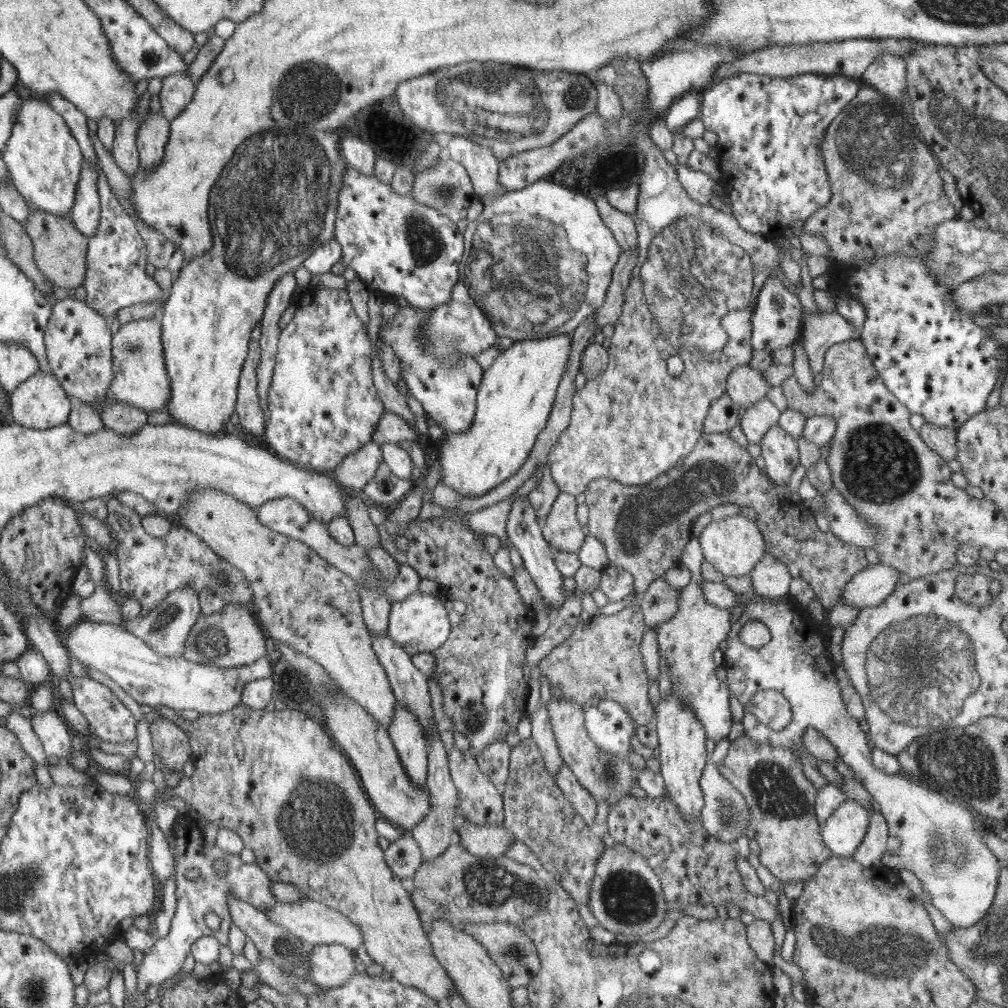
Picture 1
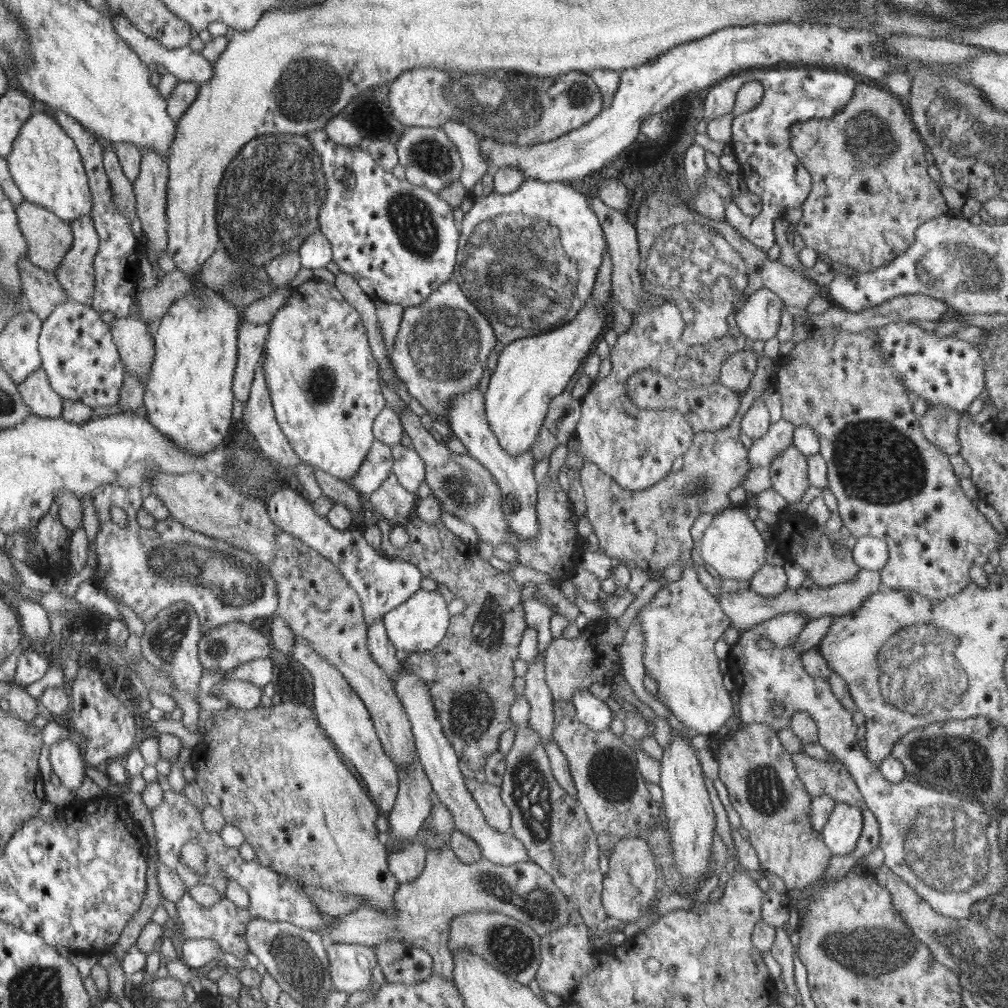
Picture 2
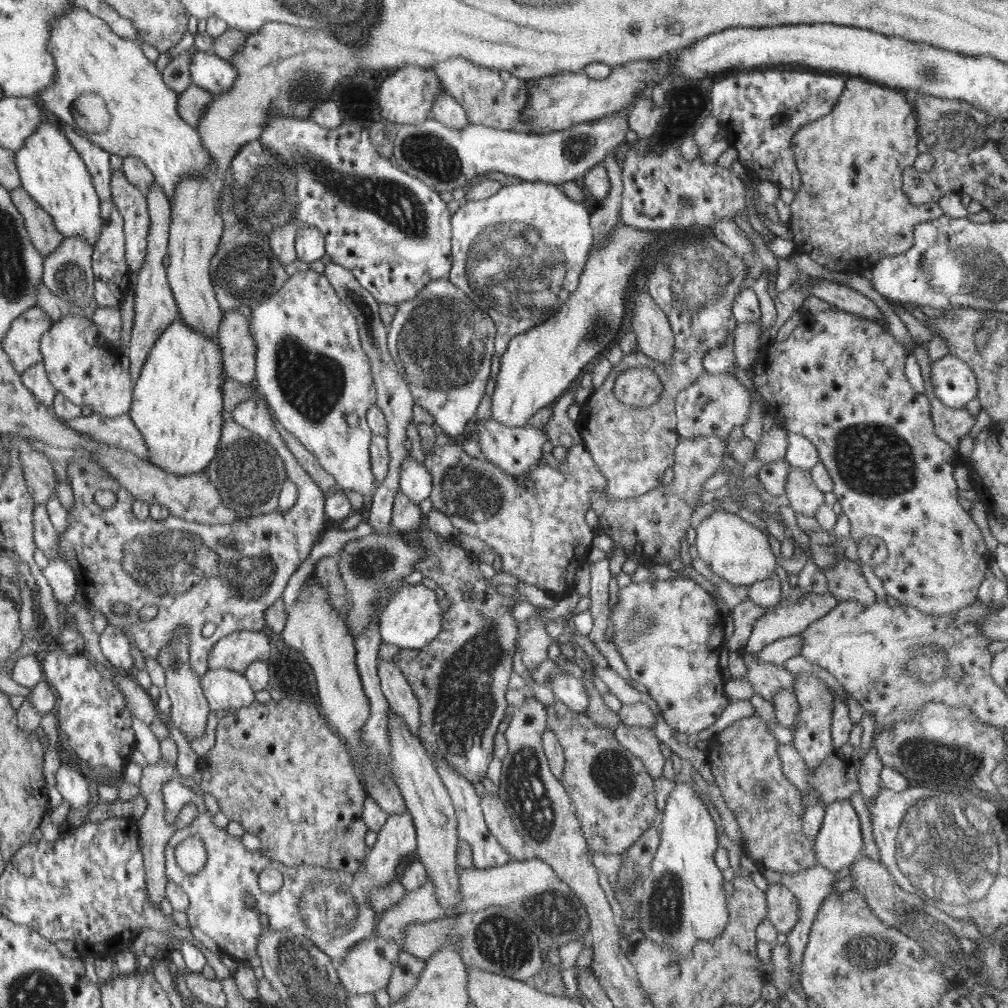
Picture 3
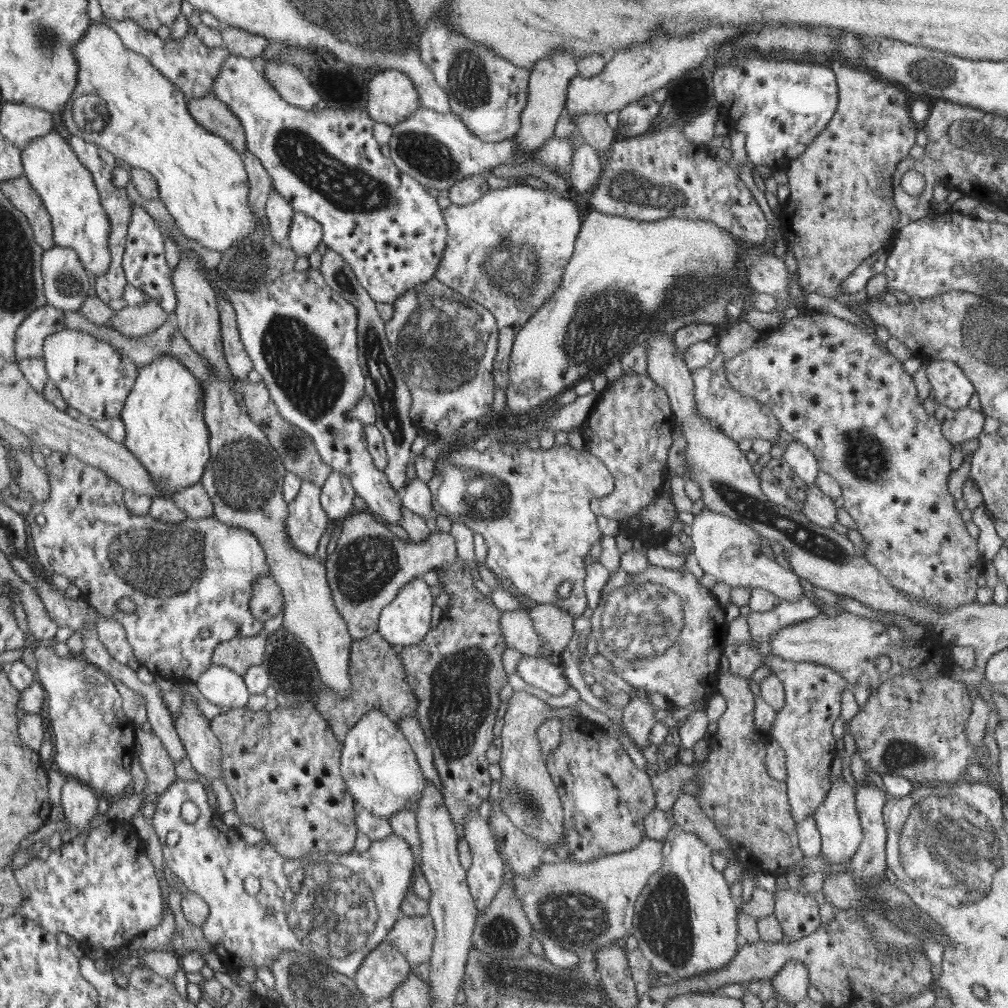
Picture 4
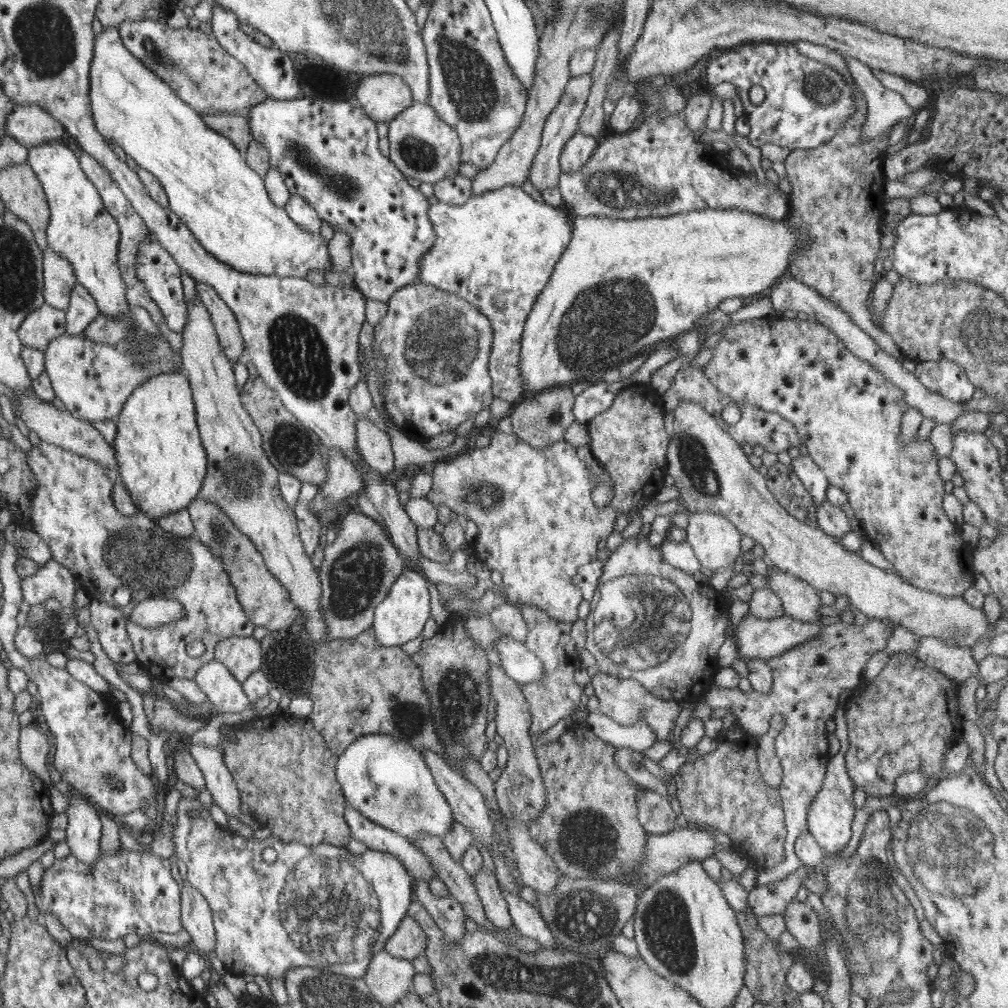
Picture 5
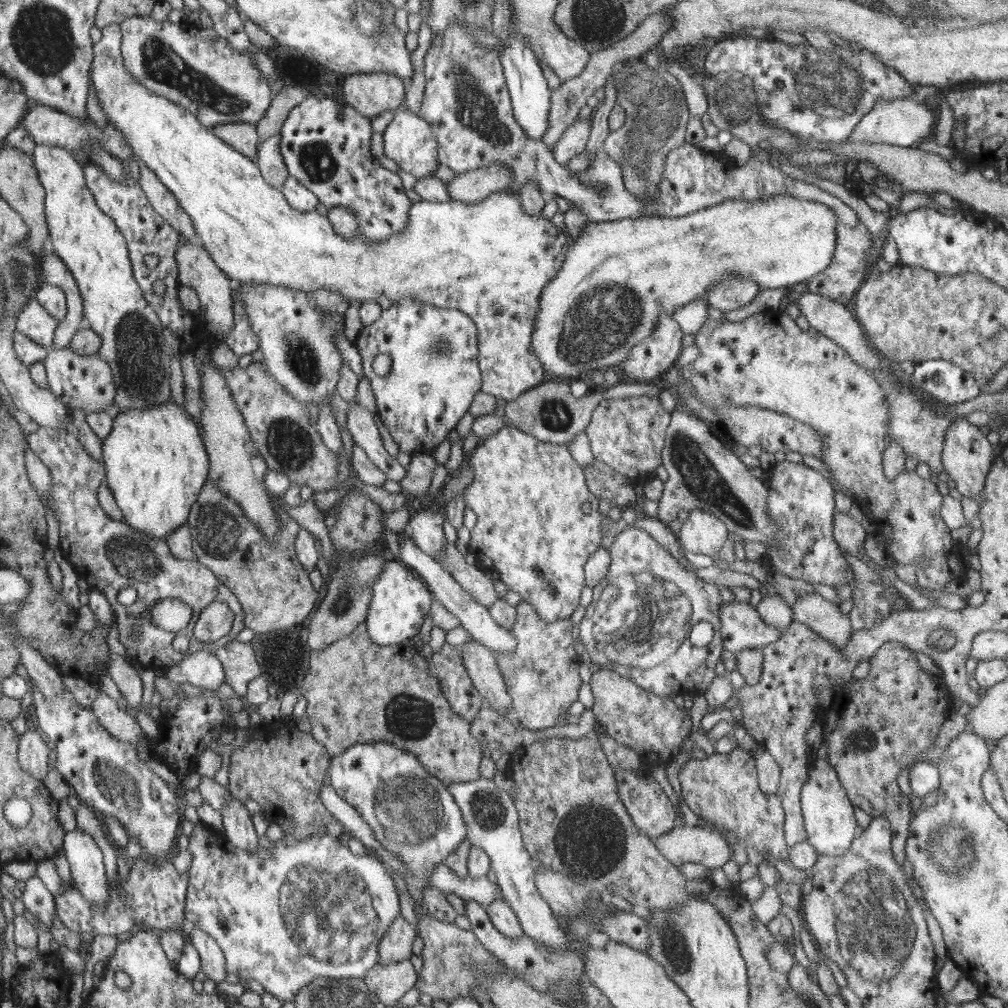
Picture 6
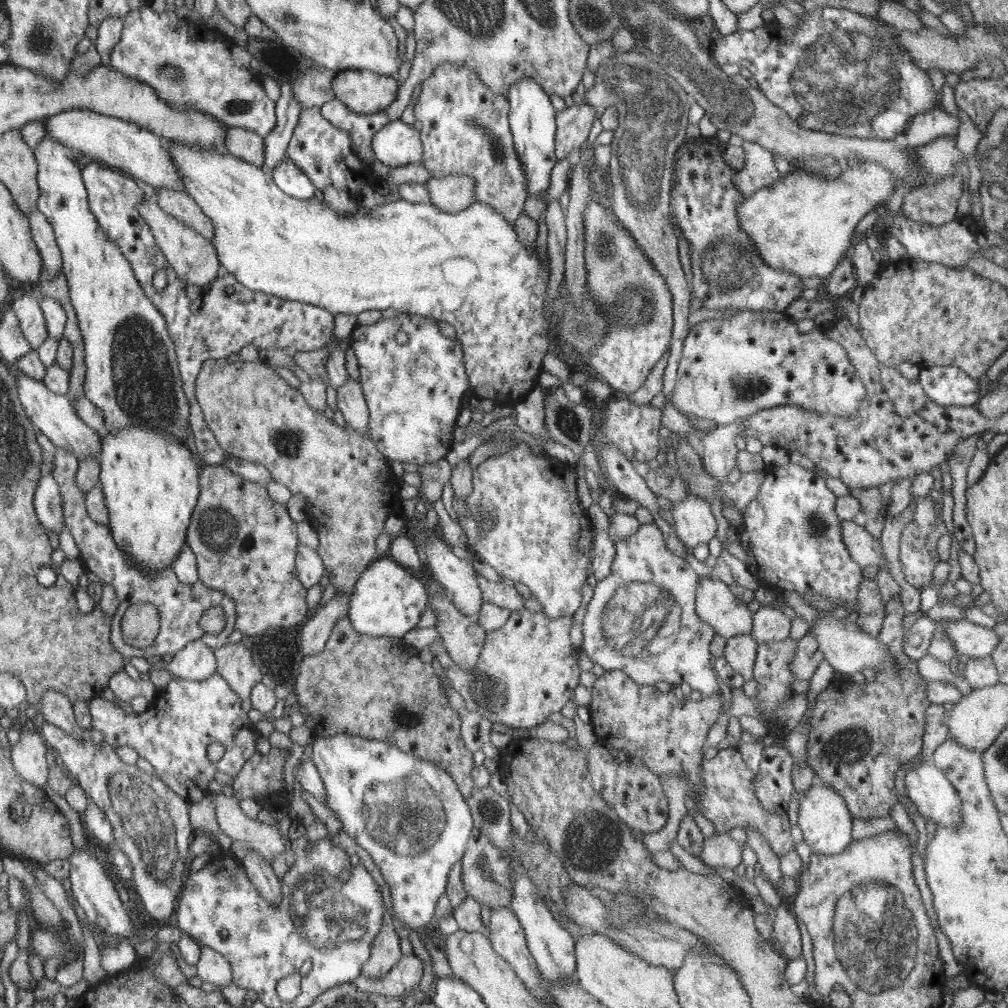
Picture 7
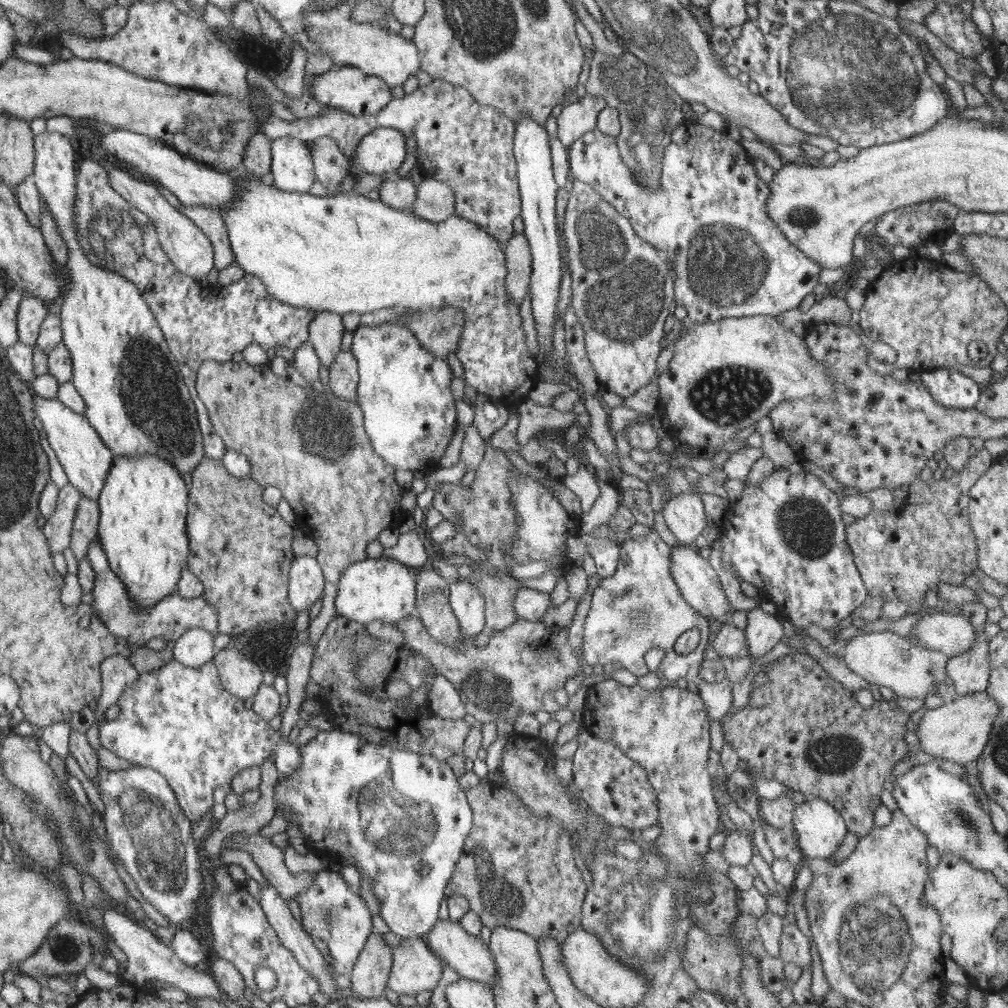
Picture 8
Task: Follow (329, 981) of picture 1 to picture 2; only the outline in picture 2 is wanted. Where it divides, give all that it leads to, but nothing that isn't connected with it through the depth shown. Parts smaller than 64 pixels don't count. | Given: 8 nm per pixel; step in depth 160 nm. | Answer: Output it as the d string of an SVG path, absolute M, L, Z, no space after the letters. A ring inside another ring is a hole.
M331 942L326 945L326 951L330 960L330 975L334 989L341 993L350 994L351 992L358 992L358 990L365 990L367 984L373 982L370 980L372 969L379 964L375 946Z

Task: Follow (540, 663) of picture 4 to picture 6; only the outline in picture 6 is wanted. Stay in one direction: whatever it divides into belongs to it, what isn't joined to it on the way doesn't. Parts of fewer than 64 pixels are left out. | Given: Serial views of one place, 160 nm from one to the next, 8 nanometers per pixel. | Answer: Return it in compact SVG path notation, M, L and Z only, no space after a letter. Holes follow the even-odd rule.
M406 530L400 534L400 552L399 560L402 563L409 564L418 574L422 577L422 580L426 580L426 584L432 589L434 596L437 596L437 601L441 602L458 620L461 626L463 626L470 634L473 640L478 641L482 646L489 648L491 651L499 654L513 654L517 649L517 640L514 635L508 629L502 628L497 621L492 618L489 613L489 609L484 605L478 604L473 596L466 592L453 578L448 570L444 569L444 566L433 559L429 554L422 552L421 548L418 548L410 534Z

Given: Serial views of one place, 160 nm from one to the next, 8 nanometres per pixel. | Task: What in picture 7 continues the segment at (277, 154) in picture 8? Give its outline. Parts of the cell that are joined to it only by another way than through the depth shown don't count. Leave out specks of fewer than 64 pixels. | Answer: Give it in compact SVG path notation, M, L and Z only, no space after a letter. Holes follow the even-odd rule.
M285 156L280 164L275 166L271 175L277 185L290 196L298 199L310 199L314 197L316 185L309 179L307 173L296 163Z

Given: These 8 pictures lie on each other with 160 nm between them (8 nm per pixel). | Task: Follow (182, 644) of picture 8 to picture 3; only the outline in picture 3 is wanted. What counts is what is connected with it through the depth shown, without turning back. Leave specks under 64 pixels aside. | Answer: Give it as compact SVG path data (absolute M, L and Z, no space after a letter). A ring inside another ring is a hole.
M228 668L206 671L201 676L200 687L208 701L209 710L233 711L256 702L255 690L252 690L248 679L242 672L234 672Z

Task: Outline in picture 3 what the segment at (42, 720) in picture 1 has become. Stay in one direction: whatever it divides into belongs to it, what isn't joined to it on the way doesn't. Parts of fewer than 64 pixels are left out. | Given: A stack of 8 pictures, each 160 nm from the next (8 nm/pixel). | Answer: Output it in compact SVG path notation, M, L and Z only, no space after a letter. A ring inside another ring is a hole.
M63 758L62 765L60 768L58 768L58 772L56 772L56 781L56 788L62 795L63 801L69 804L70 809L82 810L82 808L88 805L91 797L90 791L88 791L90 784L86 773L82 773L79 767L74 768L72 766L68 766L68 764L65 763L65 759Z

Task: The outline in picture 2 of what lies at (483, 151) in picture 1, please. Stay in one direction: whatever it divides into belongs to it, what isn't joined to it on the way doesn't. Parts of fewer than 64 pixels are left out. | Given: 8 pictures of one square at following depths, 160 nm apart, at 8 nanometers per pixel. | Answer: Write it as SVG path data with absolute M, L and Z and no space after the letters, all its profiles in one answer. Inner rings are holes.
M447 120L442 128L449 139L460 149L462 159L462 184L464 188L474 188L484 175L489 172L489 162L481 153L478 133L468 124L460 120Z

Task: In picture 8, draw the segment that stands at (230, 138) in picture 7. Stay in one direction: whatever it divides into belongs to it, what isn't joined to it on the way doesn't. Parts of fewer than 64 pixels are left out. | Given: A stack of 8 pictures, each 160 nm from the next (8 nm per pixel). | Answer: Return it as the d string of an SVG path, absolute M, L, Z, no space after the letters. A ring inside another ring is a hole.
M261 132L250 138L244 156L243 170L258 178L268 178L272 166L272 140Z

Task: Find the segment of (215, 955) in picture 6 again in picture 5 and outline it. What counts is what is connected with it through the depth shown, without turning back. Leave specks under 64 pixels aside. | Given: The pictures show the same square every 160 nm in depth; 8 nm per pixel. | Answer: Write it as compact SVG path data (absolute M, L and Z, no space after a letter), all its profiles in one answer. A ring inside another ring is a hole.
M187 880L179 883L182 884L182 924L192 937L192 949L208 958L209 952L215 950L213 912L199 890Z

